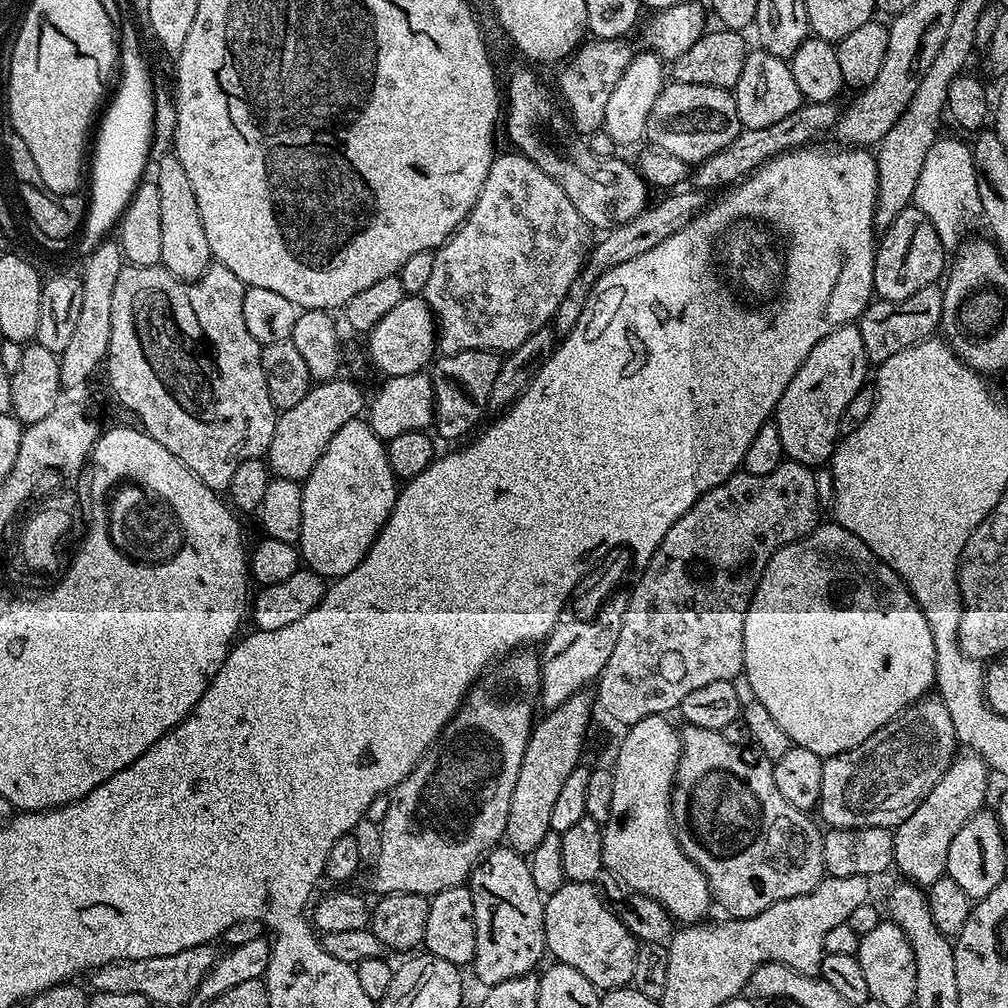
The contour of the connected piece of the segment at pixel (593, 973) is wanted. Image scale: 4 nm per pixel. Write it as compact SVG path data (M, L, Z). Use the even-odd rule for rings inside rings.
M565 883L553 896L544 901L544 942L553 961L574 966L582 978L586 978L597 990L626 988L632 983L634 958L638 942L622 926L622 922L613 914L603 896L592 884Z

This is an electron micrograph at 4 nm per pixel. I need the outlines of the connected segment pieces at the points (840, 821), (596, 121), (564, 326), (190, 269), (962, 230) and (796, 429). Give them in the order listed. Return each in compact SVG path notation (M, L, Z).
M926 695L870 734L866 742L854 746L854 750L824 760L819 819L824 819L828 828L894 830L918 810L957 752L950 710L946 710L939 695Z
M592 38L581 43L576 51L563 61L559 69L561 72L558 96L570 117L571 127L577 133L591 134L603 129L606 102L610 98L610 93L614 91L614 86L618 86L618 78L622 78L626 66L630 66L634 55L634 48L631 48L628 42L624 38L618 40Z
M689 187L688 192L684 190L672 190L667 193L665 200L660 200L654 206L645 208L642 214L630 218L630 222L618 224L615 228L607 229L600 241L591 245L590 251L584 257L584 265L580 268L580 273L570 282L570 290L562 302L558 302L558 310L554 317L554 328L557 333L567 334L582 318L582 310L588 301L588 295L594 290L598 278L606 274L614 266L622 262L630 262L630 258L638 258L638 254L646 254L646 250L654 250L658 242L664 242L670 238L670 234L678 234L682 226L686 226L698 213L704 211L710 203L710 196L707 191Z
M175 154L164 156L156 164L154 182L158 186L162 213L162 254L160 264L170 274L189 282L199 280L200 275L213 263L212 251L206 242L206 230L202 230L202 214L198 214L198 198L190 187L190 178L182 170Z
M939 137L927 151L912 195L913 205L922 210L938 232L946 250L954 250L979 225L983 212L978 196L977 174L974 170L971 147L965 142Z
M845 326L834 328L798 366L798 374L790 378L790 386L782 394L774 413L774 423L778 426L778 434L782 437L782 450L787 459L805 464L813 470L819 469L819 464L827 465L831 461L832 454L836 450L836 445L841 439L840 423L842 422L842 410L846 410L850 398L858 394L858 390L866 383L867 372L870 372L866 346L862 346L862 334L859 327Z

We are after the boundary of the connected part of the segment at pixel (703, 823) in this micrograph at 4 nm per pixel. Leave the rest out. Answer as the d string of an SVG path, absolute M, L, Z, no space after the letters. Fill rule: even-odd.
M691 726L683 729L676 782L672 785L672 827L690 862L708 879L715 903L738 920L762 914L774 902L814 890L826 875L821 829L816 829L817 821L812 821L809 813L799 812L782 798L778 786L774 786L773 763L755 747L726 742L720 732Z

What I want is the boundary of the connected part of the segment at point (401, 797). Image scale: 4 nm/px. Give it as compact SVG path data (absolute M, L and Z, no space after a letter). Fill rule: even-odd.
M517 650L481 676L468 689L463 704L435 744L421 756L412 773L392 789L392 801L384 812L384 820L379 821L380 849L371 865L376 894L405 892L431 898L447 888L459 888L483 856L504 840L510 797L514 795L514 782L518 782L518 770L522 770L522 758L532 737L532 715L541 699L540 661L541 657L532 650Z

